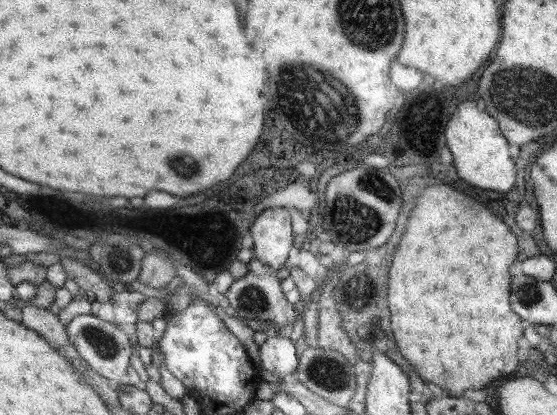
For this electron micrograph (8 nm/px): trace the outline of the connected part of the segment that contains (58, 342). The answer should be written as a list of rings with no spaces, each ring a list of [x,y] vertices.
[[[32,304],[23,309],[21,318],[25,326],[31,327],[43,336],[54,348],[70,344],[67,326],[61,323],[57,315],[48,309],[38,308]]]

